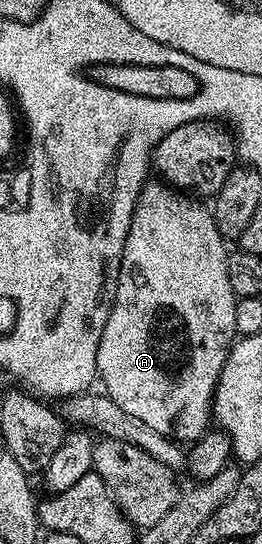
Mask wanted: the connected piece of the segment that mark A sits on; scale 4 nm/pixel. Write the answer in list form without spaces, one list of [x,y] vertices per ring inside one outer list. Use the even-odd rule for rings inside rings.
[[[163,182],[155,183],[145,183],[140,189],[140,197],[132,215],[126,246],[122,250],[122,258],[120,259],[116,298],[110,314],[106,318],[102,338],[98,342],[96,371],[99,383],[104,383],[103,391],[114,402],[118,402],[118,406],[122,406],[122,410],[126,410],[126,414],[134,414],[134,418],[146,422],[146,426],[150,426],[150,430],[158,430],[158,434],[170,436],[177,442],[191,442],[198,439],[210,424],[212,396],[216,393],[216,383],[222,374],[222,366],[228,357],[228,349],[232,347],[238,336],[234,326],[234,310],[236,309],[238,298],[230,286],[230,274],[228,273],[230,248],[226,243],[226,239],[218,230],[213,216],[213,209],[203,199],[191,194],[185,194],[183,191]]]

